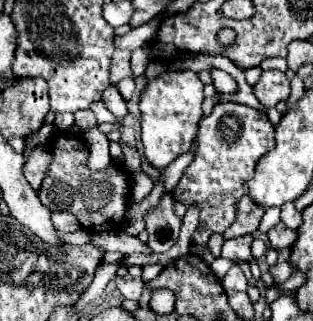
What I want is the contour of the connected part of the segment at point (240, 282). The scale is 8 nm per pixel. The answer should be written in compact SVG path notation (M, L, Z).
M232 266L226 272L226 276L222 278L222 286L224 286L226 292L230 292L230 290L242 290L244 292L246 286L248 286L248 280L246 280L242 268L240 266Z

